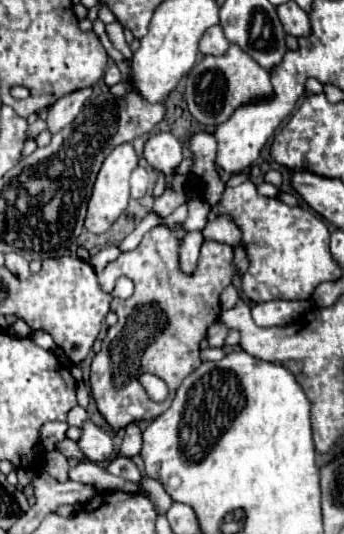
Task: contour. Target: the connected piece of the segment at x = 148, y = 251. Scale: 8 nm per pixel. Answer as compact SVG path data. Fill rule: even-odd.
M159 225L159 227L153 227L149 233L145 233L145 237L137 249L121 253L113 263L109 263L99 273L101 289L113 291L119 275L125 275L135 283L135 293L129 299L113 299L111 301L111 309L119 315L119 321L107 329L103 347L93 357L91 381L89 381L97 409L113 429L127 427L129 423L135 423L141 419L151 421L157 415L161 415L171 405L181 381L201 365L199 343L205 339L207 327L219 319L219 315L221 315L219 295L231 283L231 277L235 275L233 247L225 245L225 243L217 243L217 241L205 241L201 245L201 257L199 257L197 271L191 275L185 275L179 269L179 239L167 227ZM143 373L153 373L153 375L165 379L165 383L169 385L167 401L163 401L163 403L149 401L145 389L139 385L139 375L143 375Z

